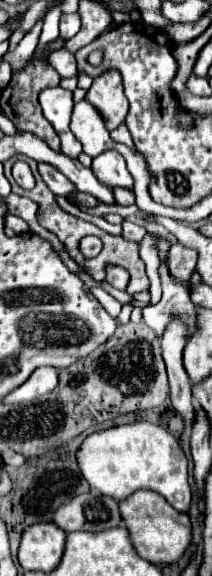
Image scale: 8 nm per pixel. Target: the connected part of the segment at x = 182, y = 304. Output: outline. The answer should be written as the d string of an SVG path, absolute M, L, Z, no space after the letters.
M154 235L154 247L158 251L158 257L160 257L160 267L158 267L158 273L160 273L160 281L162 281L162 301L154 307L146 307L142 309L142 319L144 323L156 333L158 339L162 339L168 323L178 317L180 321L186 323L188 327L188 337L192 337L192 333L196 331L196 307L192 305L190 301L190 293L188 293L188 287L172 277L172 273L168 271L168 249L170 249L170 241L160 237L160 235Z

